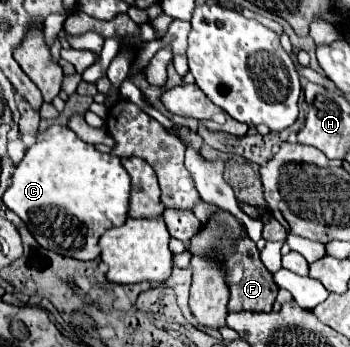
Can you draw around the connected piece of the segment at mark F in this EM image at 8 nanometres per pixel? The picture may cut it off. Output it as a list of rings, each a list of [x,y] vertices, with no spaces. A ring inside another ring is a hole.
[[[218,209],[206,225],[200,227],[200,231],[192,237],[190,243],[190,253],[192,255],[202,255],[202,257],[214,257],[218,263],[222,263],[226,285],[230,289],[230,301],[228,301],[228,311],[272,311],[272,305],[276,301],[278,285],[274,283],[272,275],[260,261],[260,251],[256,249],[256,243],[248,237],[246,227],[226,209]]]

